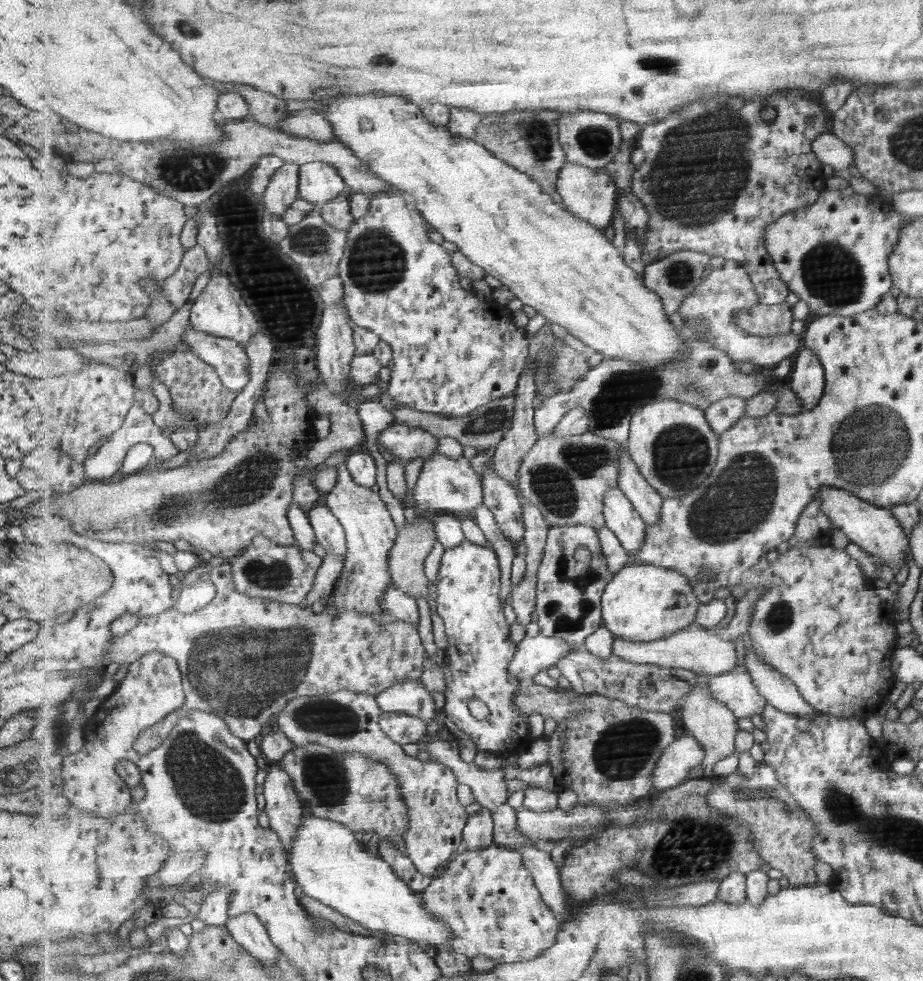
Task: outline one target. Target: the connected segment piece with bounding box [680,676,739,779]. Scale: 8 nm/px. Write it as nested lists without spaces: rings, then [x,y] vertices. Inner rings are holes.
[[[700,676],[698,684],[693,690],[690,690],[685,696],[683,704],[680,705],[682,721],[687,733],[690,733],[699,743],[705,748],[707,758],[705,762],[692,769],[692,774],[689,779],[701,779],[704,777],[713,777],[715,764],[719,760],[723,760],[731,755],[737,754],[736,739],[739,733],[738,717],[729,709],[723,702],[719,702],[712,697],[708,690],[707,677]]]

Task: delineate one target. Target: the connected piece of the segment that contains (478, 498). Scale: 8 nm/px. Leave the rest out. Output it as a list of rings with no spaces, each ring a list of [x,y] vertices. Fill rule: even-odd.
[[[437,453],[424,461],[417,483],[413,488],[413,500],[418,513],[464,517],[484,504],[484,481],[467,458],[454,459]]]

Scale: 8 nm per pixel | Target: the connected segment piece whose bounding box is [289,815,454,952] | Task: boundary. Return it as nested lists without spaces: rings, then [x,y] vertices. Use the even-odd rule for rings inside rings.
[[[302,816],[292,845],[290,868],[305,895],[371,931],[384,931],[419,946],[429,944],[437,952],[450,950],[454,937],[450,928],[426,910],[420,892],[413,890],[391,865],[366,850],[365,844],[355,838],[354,830],[328,818]]]

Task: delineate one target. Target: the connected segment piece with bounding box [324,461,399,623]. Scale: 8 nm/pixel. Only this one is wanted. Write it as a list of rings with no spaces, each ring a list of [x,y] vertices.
[[[346,461],[335,466],[338,481],[333,490],[325,495],[324,503],[334,512],[334,516],[344,526],[347,539],[346,563],[334,590],[330,604],[340,609],[354,610],[371,615],[380,623],[387,614],[382,607],[386,588],[394,585],[389,572],[389,553],[398,537],[397,526],[381,500],[379,492],[355,482]]]

